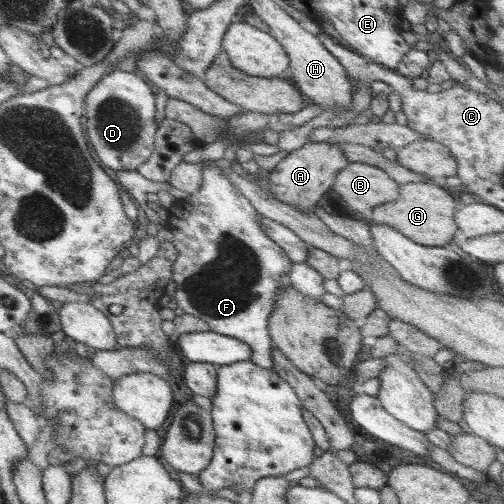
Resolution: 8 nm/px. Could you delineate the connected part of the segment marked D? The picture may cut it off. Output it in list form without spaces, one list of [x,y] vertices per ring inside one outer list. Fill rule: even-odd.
[[[112,71],[105,74],[85,96],[86,133],[89,147],[97,163],[110,173],[122,170],[137,170],[140,164],[148,161],[155,149],[155,134],[158,124],[154,119],[156,106],[152,87],[134,72]]]

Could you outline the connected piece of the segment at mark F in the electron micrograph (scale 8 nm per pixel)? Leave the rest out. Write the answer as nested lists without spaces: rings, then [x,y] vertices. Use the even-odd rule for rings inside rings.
[[[202,161],[202,185],[198,192],[188,196],[184,204],[169,208],[167,228],[174,235],[171,243],[176,247],[177,259],[172,265],[172,280],[177,284],[174,300],[184,312],[205,320],[212,332],[241,340],[251,350],[251,361],[260,368],[272,369],[273,344],[268,330],[271,312],[275,309],[282,276],[288,276],[292,261],[264,231],[258,212],[234,187],[225,171],[212,161]]]

